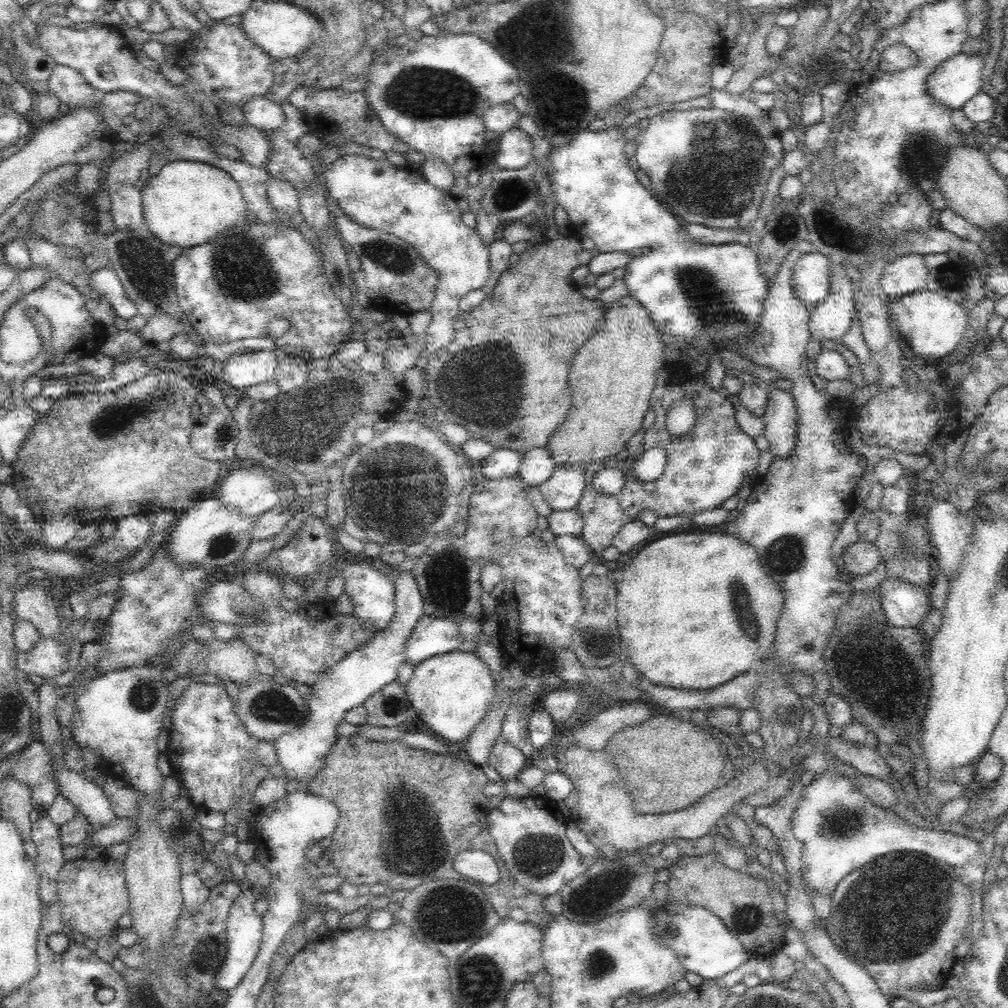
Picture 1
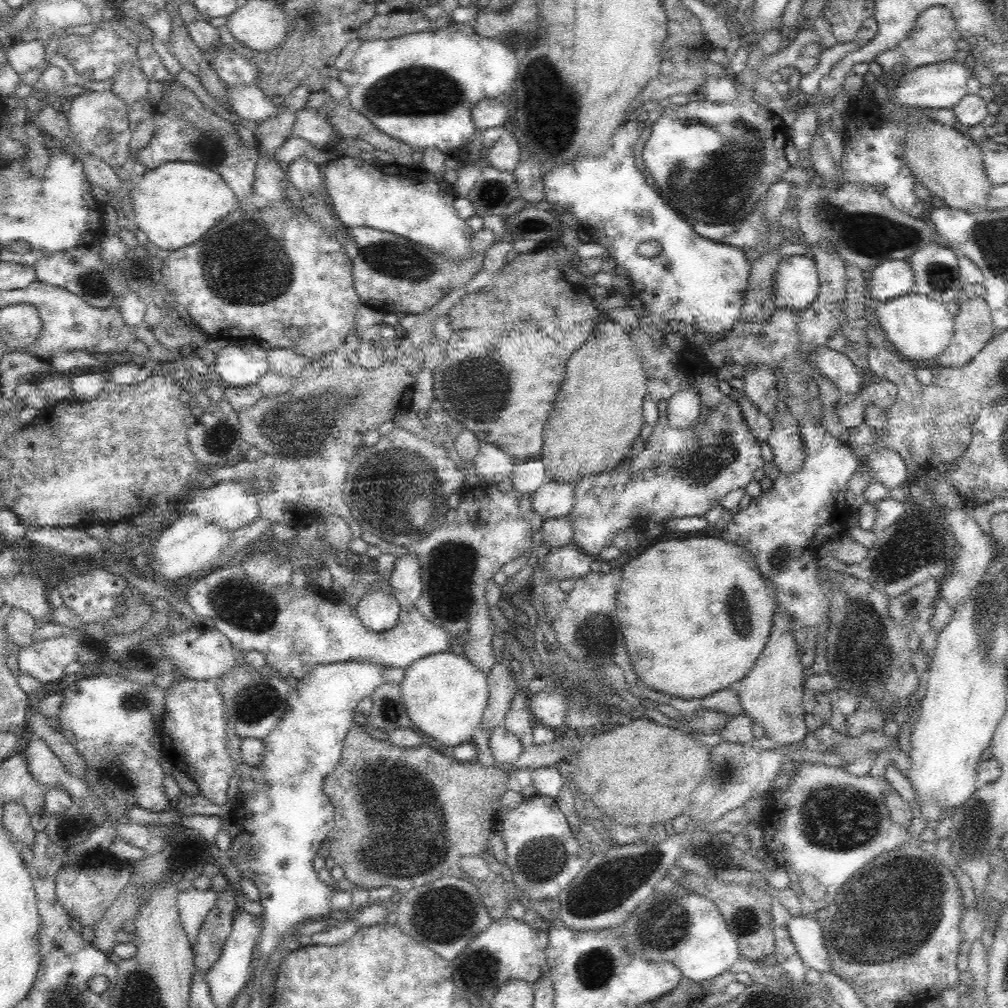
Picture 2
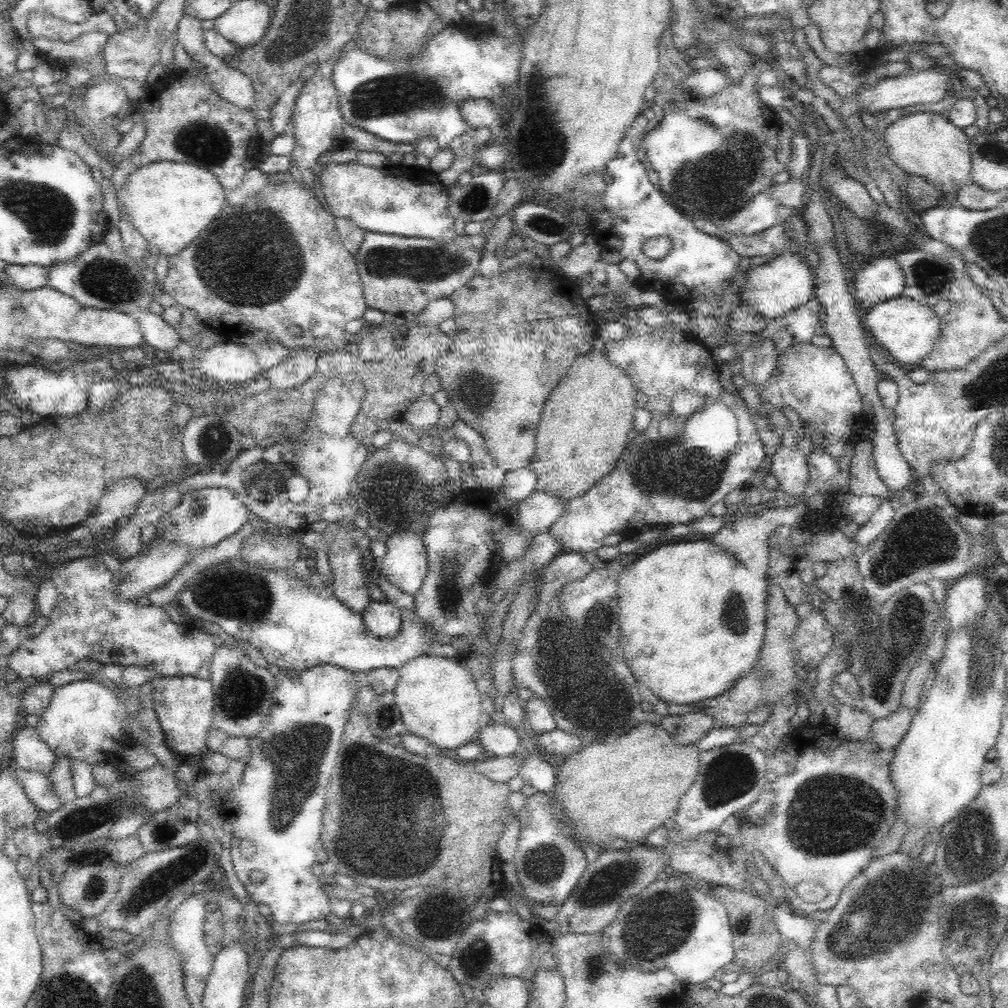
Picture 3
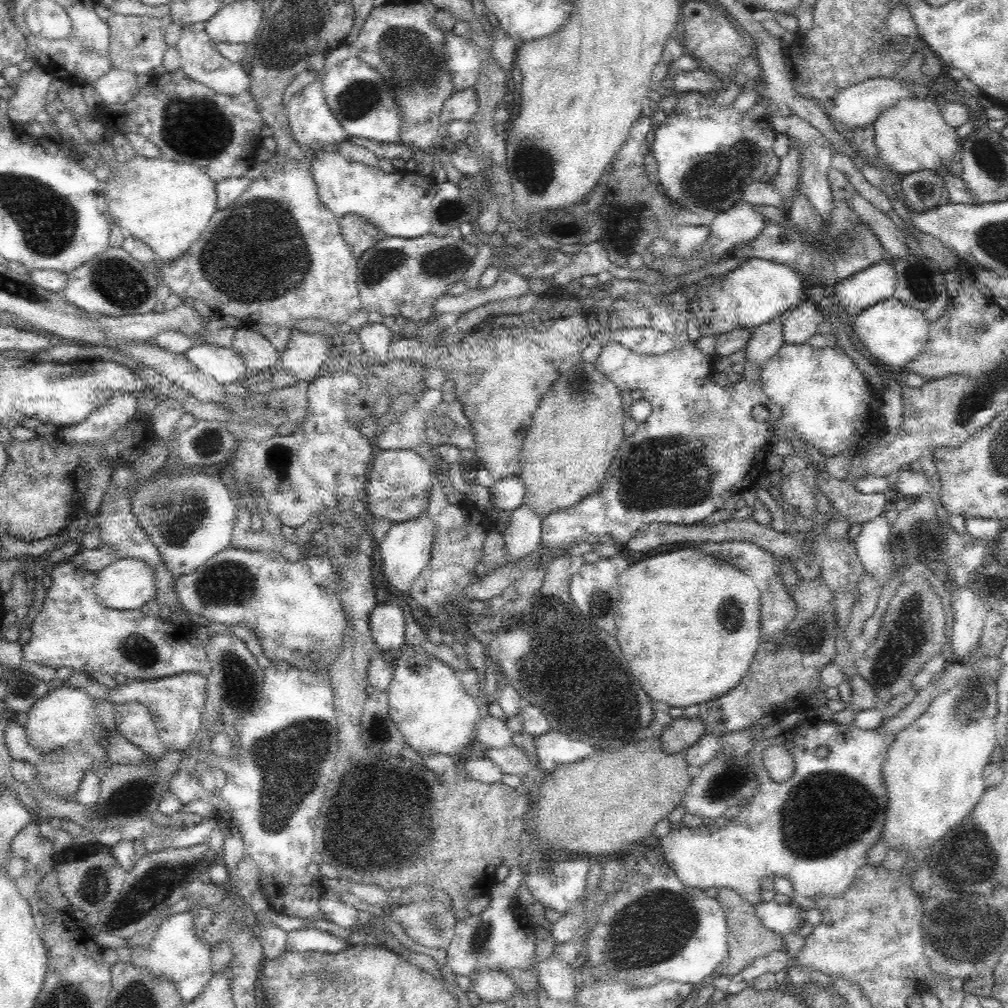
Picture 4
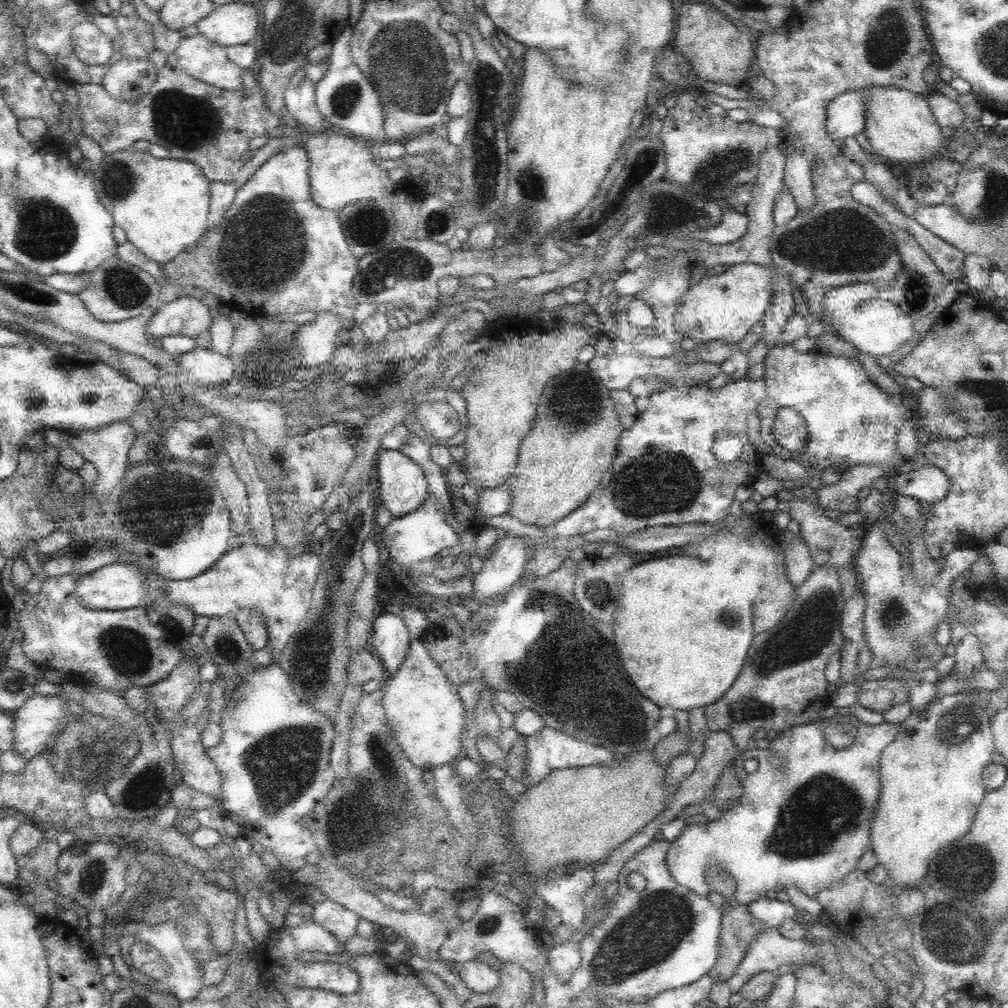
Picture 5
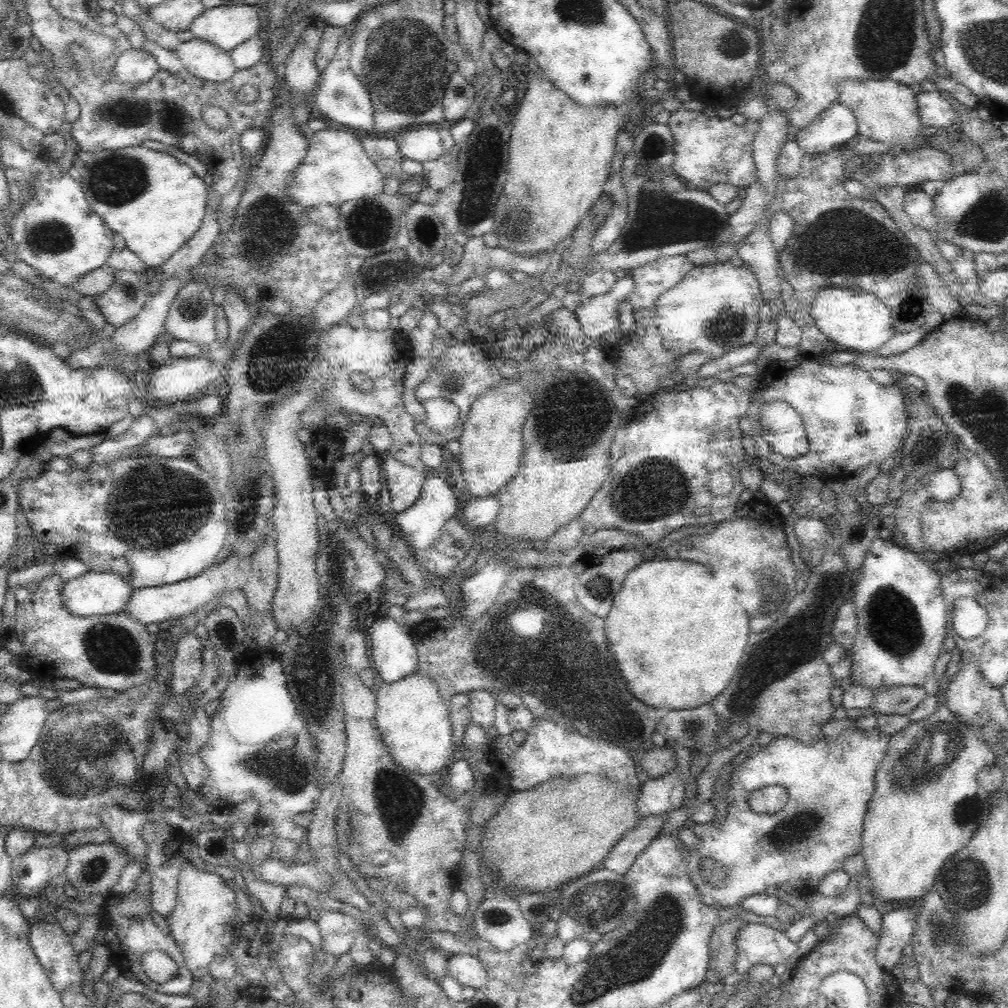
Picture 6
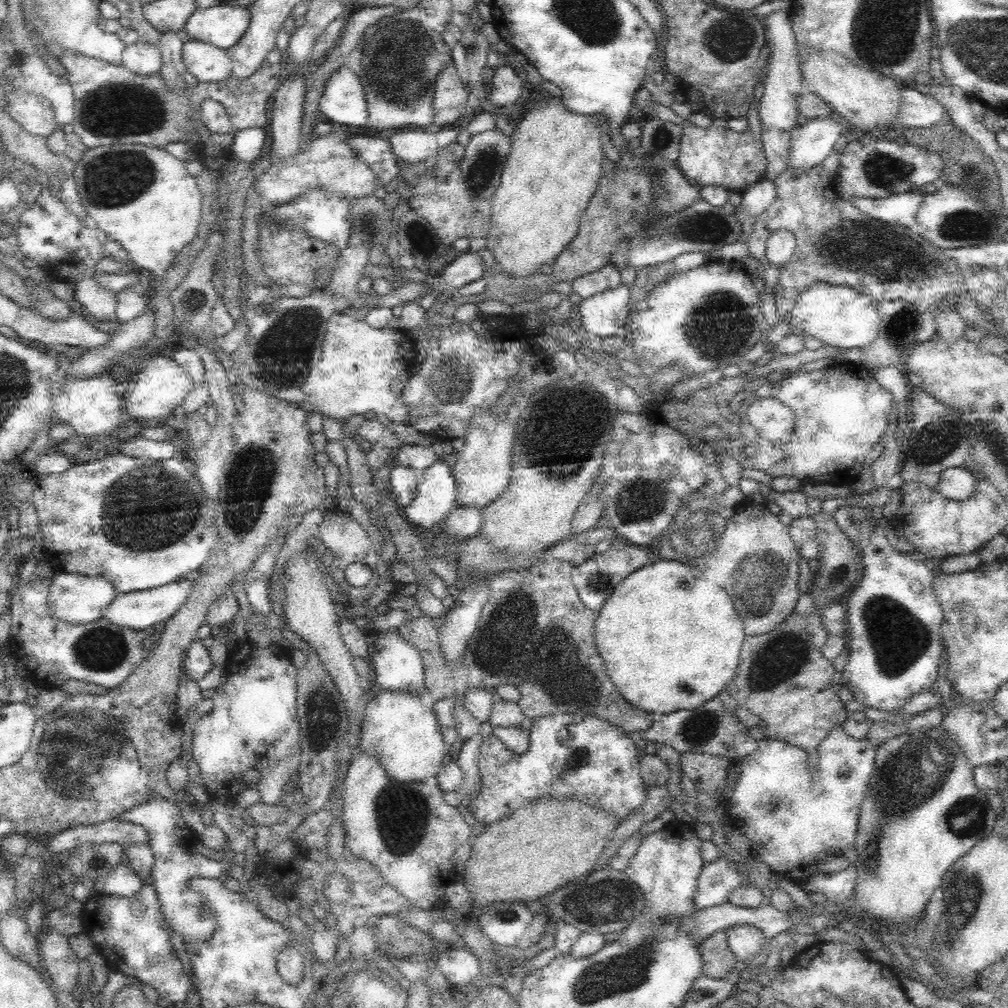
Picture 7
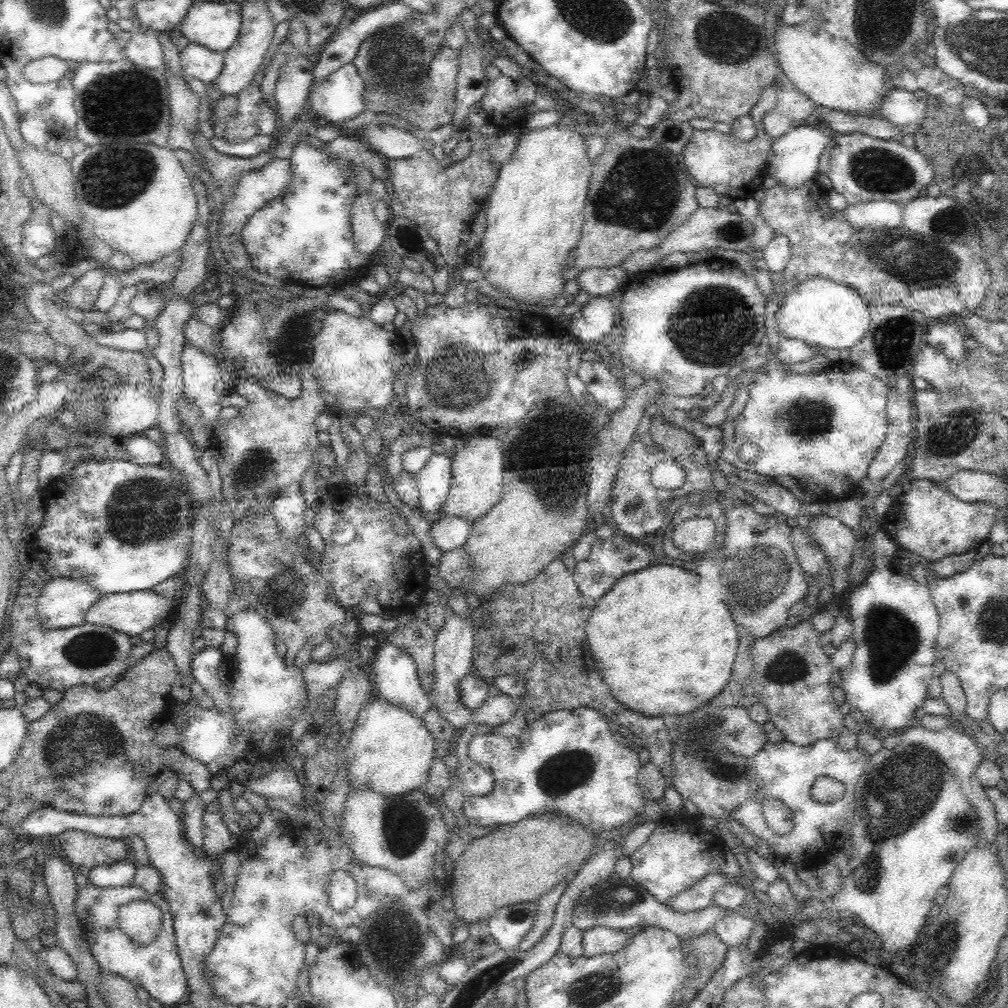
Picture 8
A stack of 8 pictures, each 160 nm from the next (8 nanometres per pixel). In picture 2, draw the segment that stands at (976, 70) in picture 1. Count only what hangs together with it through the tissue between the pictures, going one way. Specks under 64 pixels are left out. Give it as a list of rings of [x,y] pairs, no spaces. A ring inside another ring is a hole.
[[[938,62],[926,66],[920,66],[911,72],[904,72],[904,75],[898,80],[896,89],[892,90],[890,95],[892,102],[901,106],[922,109],[953,109],[964,96],[968,95],[967,82],[970,76],[972,64],[963,64],[962,62]]]

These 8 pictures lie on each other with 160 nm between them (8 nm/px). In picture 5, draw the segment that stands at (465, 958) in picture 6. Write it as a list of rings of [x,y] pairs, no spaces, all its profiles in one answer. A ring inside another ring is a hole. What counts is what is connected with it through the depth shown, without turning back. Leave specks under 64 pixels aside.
[[[480,958],[468,960],[458,966],[460,967],[460,978],[473,993],[488,993],[499,986],[498,971],[490,968],[488,963],[480,961]]]

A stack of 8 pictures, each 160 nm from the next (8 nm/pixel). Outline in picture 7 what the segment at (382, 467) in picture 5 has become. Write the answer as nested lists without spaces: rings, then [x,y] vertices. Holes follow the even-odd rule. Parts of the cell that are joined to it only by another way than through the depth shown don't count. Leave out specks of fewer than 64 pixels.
[[[393,462],[388,487],[404,510],[415,499],[421,474],[409,466]]]

